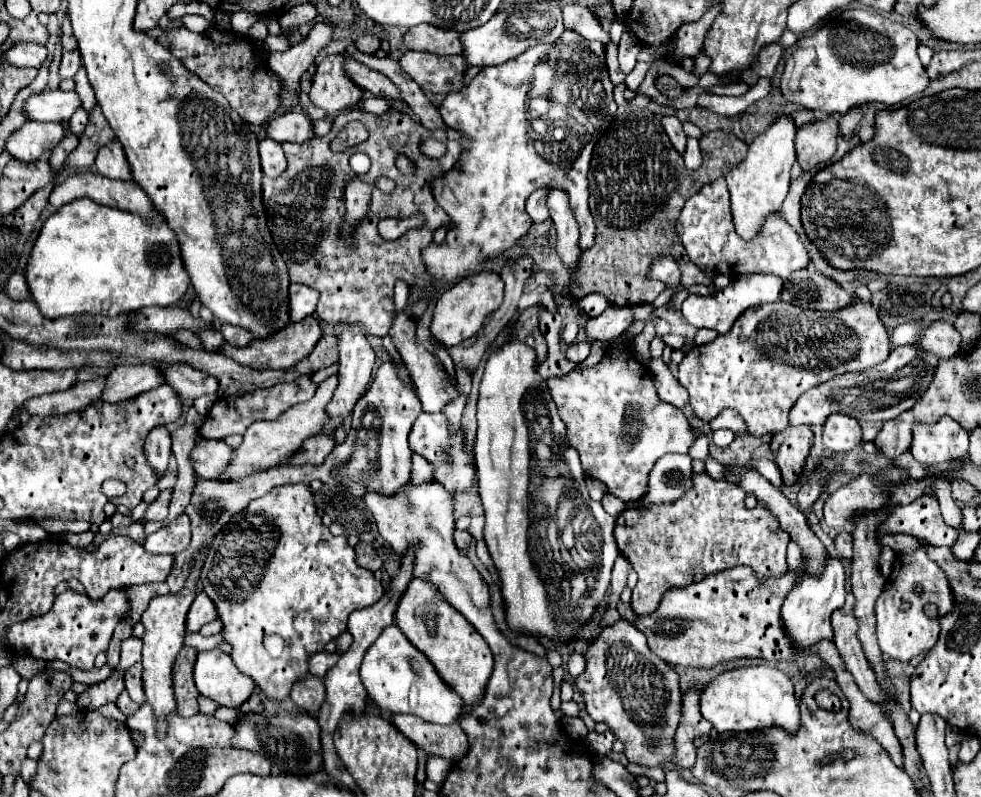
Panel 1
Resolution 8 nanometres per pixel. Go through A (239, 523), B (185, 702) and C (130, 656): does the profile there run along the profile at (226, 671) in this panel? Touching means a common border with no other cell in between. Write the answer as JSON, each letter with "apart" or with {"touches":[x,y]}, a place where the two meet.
{"A":{"touches":[243,672]},"B":{"touches":[193,676]},"C":"apart"}

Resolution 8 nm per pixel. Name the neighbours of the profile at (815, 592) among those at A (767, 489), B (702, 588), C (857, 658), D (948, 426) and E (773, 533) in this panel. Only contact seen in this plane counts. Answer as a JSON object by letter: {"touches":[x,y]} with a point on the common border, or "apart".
{"A":{"touches":[820,568]},"B":{"touches":[783,622]},"C":{"touches":[832,613]},"D":"apart","E":"apart"}

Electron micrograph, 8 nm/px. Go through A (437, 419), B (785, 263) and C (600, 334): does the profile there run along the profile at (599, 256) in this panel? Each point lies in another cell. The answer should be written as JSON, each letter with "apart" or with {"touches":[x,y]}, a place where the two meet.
{"A":"apart","B":{"touches":[681,238]},"C":{"touches":[620,306]}}

